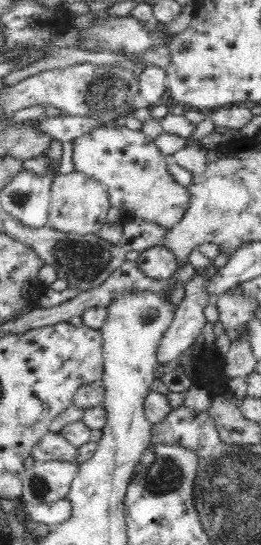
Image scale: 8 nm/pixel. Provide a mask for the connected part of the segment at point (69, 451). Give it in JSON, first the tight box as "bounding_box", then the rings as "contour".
{"bounding_box":[31,432,79,462],"contour":[[[49,432],[41,438],[31,452],[31,457],[36,462],[63,461],[72,462],[77,458],[79,450],[71,446],[60,433]]]}

